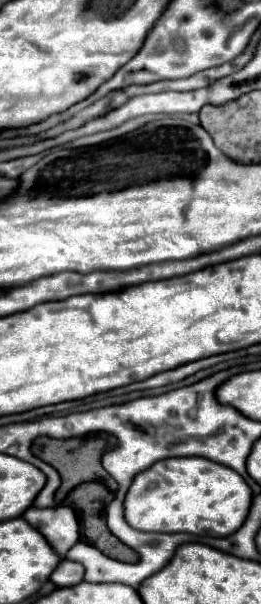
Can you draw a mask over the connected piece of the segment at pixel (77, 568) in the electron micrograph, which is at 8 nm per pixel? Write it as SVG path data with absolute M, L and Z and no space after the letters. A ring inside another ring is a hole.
M63 559L59 563L59 567L51 573L51 581L57 587L73 587L73 585L81 583L83 577L85 577L85 567L81 563L69 561L69 559Z

